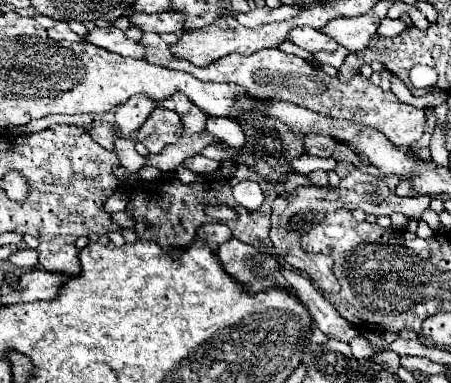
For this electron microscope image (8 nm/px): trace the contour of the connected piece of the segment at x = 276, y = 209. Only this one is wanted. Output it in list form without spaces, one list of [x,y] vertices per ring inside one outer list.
[[[355,169],[345,179],[341,179],[341,183],[337,187],[309,185],[309,187],[297,187],[295,191],[285,193],[283,197],[277,197],[271,205],[271,241],[273,241],[273,247],[277,249],[277,255],[281,255],[293,269],[307,273],[325,293],[339,293],[339,283],[331,271],[333,259],[325,257],[325,255],[307,255],[299,245],[299,239],[303,233],[311,231],[317,223],[321,223],[325,213],[329,213],[329,211],[361,209],[363,213],[369,213],[375,217],[391,215],[393,211],[397,211],[397,213],[407,215],[409,219],[419,219],[427,207],[429,207],[427,197],[419,197],[419,199],[397,197],[393,193],[393,189],[389,189],[381,177],[367,175],[359,169]]]

